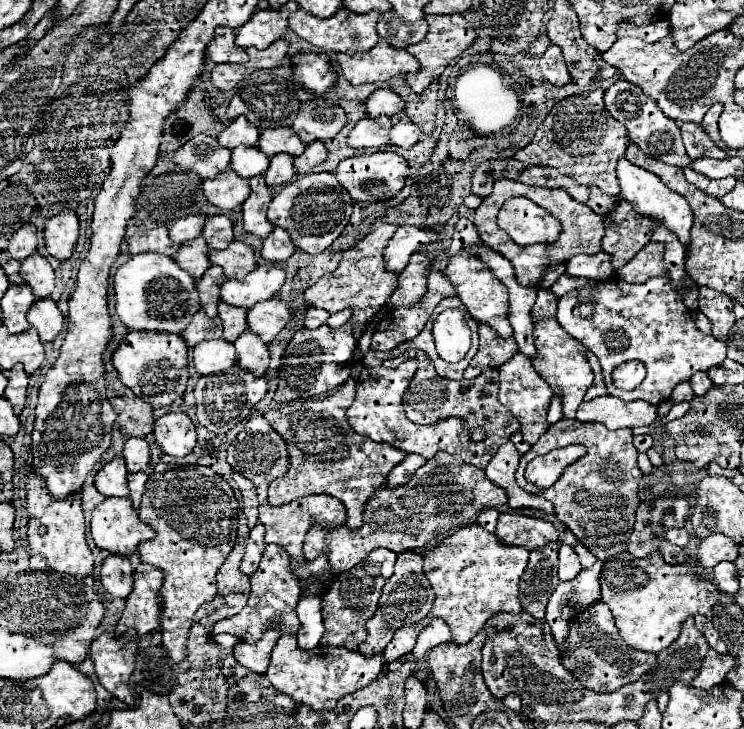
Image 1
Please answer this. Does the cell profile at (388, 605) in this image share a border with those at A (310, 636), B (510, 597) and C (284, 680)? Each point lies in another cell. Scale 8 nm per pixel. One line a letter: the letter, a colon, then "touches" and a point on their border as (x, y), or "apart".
A: apart
B: touches (427, 612)
C: touches (367, 656)

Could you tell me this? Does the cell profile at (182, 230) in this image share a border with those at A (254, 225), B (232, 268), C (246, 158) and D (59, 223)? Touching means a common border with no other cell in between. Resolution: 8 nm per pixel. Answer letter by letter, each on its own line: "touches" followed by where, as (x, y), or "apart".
A: apart
B: apart
C: apart
D: apart

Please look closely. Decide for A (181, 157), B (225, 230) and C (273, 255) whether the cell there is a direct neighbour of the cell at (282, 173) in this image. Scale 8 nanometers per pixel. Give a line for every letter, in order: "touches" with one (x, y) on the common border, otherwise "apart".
A: apart
B: apart
C: apart

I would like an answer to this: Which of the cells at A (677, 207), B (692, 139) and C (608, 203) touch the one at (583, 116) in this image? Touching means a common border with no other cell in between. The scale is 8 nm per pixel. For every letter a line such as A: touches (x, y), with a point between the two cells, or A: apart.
A: touches (617, 176)
B: apart
C: touches (604, 192)

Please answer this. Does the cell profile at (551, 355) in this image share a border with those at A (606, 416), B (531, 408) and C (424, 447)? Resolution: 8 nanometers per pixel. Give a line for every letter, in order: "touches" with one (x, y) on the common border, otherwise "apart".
A: touches (577, 409)
B: touches (541, 377)
C: apart

